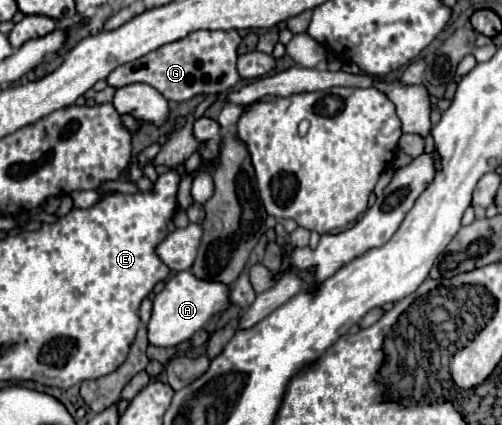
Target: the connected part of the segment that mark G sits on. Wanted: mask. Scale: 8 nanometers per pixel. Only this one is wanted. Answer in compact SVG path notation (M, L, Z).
M198 30L190 32L182 40L164 44L162 48L134 60L128 64L118 66L106 82L114 88L122 88L128 84L144 82L154 86L166 100L188 100L194 94L224 94L232 86L240 82L236 72L236 58L238 58L238 44L240 34L236 30Z

